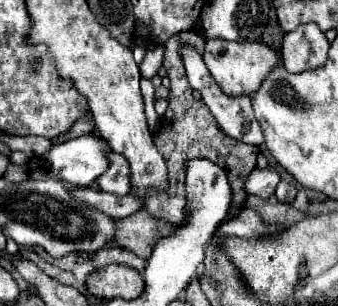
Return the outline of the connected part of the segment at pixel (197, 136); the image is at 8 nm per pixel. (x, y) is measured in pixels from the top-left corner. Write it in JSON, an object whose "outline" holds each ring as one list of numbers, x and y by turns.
{"outline":[[182,32,176,34,174,38,170,38,164,46,166,46,166,54,164,54,164,68,168,70,168,78,170,78,170,106,166,110,166,114,162,116,160,128,154,132,154,144,160,150,160,154,166,160,168,166,168,178,170,178,170,194,166,194,166,198,158,198,158,194,150,194,150,198,146,198,144,208,150,216,154,216,156,220,164,220,168,224,180,224,186,218,186,202,184,202,184,170,186,170,186,162,190,158,210,158,214,162,218,162,230,178,232,190,234,190,234,206,240,208,242,202,246,200,246,192,242,188,244,178,250,174,250,170,256,166,256,156,258,156,258,148,238,142,234,138,230,138,228,134,222,132,222,128,218,126,216,118,210,114,208,106,202,100,194,100,192,98,192,90,188,86,186,80,186,72,184,72,184,64,180,60,178,48,180,44,192,44,194,48,198,48,200,52,204,50,204,38,196,32]]}

